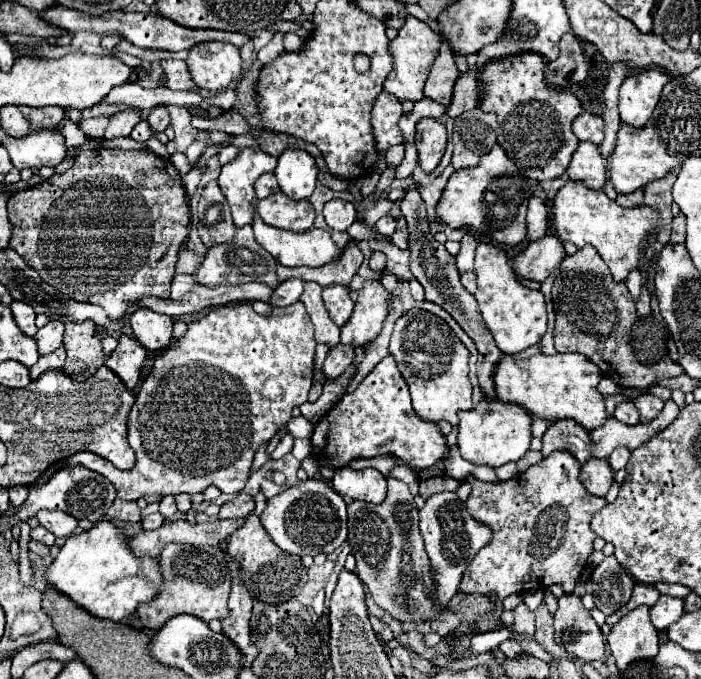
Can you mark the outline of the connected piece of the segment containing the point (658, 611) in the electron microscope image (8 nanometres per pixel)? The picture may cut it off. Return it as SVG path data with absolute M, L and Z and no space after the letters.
M661 595L659 601L655 603L655 607L651 607L651 623L659 631L663 631L669 625L673 625L683 613L685 613L683 599L677 599L671 595Z

